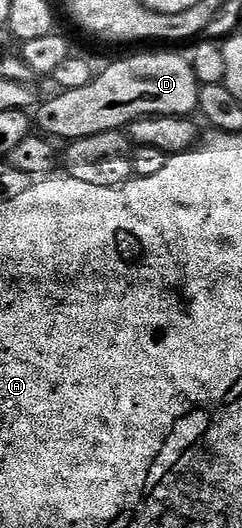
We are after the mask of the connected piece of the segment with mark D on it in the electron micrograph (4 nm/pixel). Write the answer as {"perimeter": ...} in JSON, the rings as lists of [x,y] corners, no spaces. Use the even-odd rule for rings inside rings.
{"perimeter":[[[137,53],[134,57],[125,57],[106,69],[102,68],[96,79],[87,83],[87,87],[63,89],[54,92],[54,97],[46,101],[44,98],[36,110],[35,121],[42,134],[53,139],[62,137],[65,143],[72,143],[81,137],[99,135],[112,129],[124,130],[147,114],[190,116],[200,106],[200,86],[188,56],[183,57],[179,53]]]}

